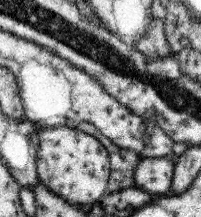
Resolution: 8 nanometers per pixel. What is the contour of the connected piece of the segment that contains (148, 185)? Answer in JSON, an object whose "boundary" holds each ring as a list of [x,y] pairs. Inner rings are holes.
{"boundary":[[[173,156],[162,158],[142,157],[134,168],[133,186],[155,195],[168,192],[170,184],[172,184],[174,164]]]}

